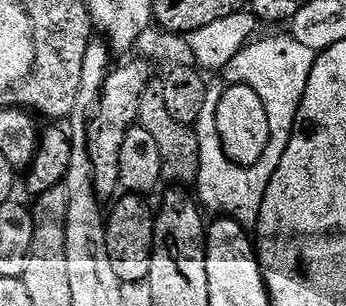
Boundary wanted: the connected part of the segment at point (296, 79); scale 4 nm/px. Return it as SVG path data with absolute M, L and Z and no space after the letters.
M284 33L266 39L249 42L245 48L232 57L222 70L225 82L233 85L249 85L258 94L268 118L268 147L256 164L234 164L227 158L220 131L216 124L216 113L212 113L212 99L205 99L203 110L197 123L192 127L200 148L200 171L194 182L197 198L201 206L218 217L230 217L247 229L257 226L259 208L263 205L268 183L276 173L284 153L291 142L295 117L304 91L307 90L308 77L314 66L317 52L305 47L294 36Z

